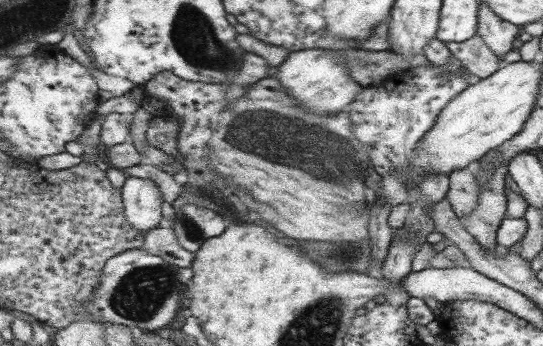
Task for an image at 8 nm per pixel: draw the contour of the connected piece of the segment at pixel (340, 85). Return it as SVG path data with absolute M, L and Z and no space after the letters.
M328 46L294 52L279 67L277 78L284 84L283 88L314 114L339 114L362 91L362 86L350 76L342 52L329 50Z

